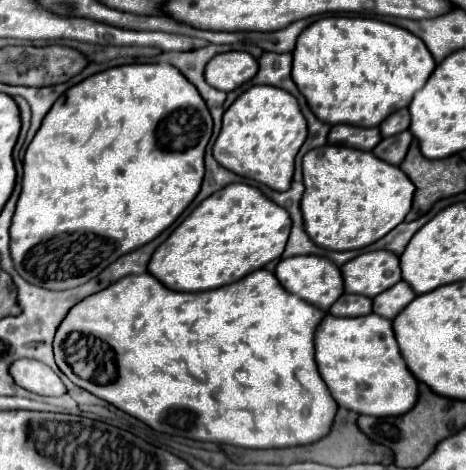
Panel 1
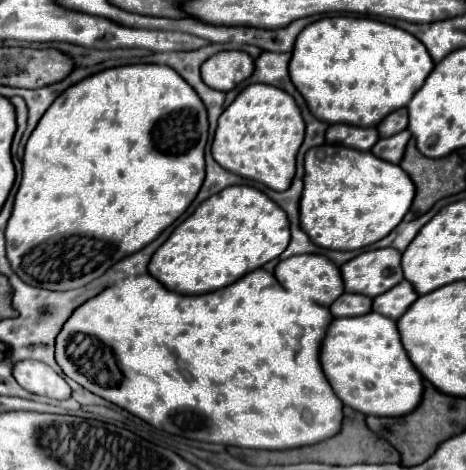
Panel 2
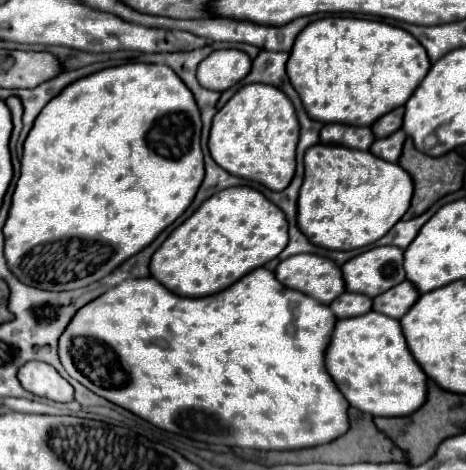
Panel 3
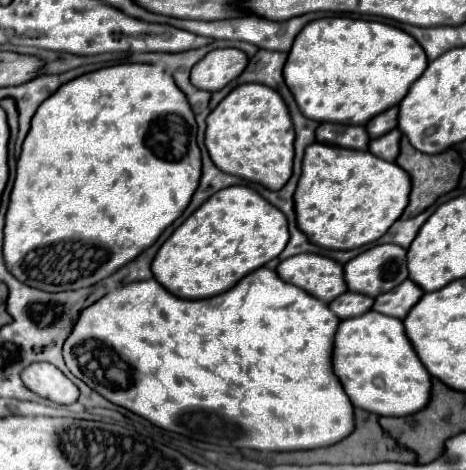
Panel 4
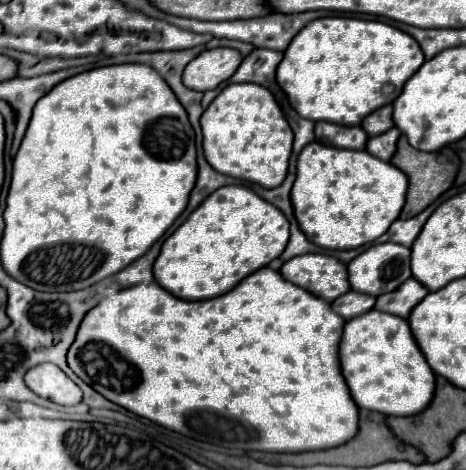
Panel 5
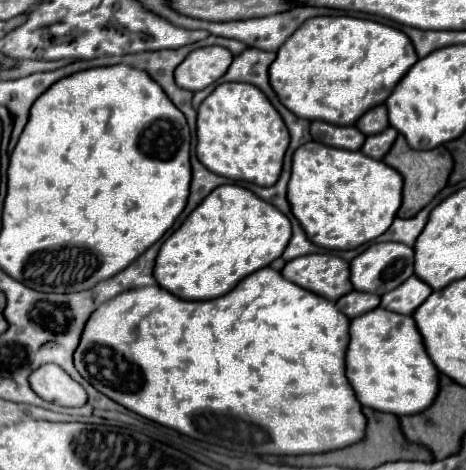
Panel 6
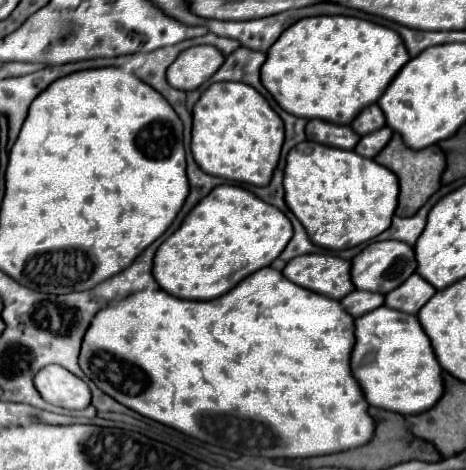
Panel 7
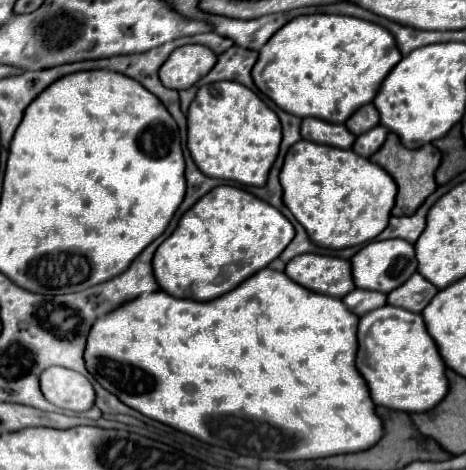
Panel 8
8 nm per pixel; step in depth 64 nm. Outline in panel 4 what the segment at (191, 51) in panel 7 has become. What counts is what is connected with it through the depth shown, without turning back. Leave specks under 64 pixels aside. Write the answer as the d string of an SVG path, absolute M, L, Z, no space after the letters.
M236 48L212 50L196 68L192 68L192 84L200 90L222 90L226 84L236 80L248 64L248 56Z

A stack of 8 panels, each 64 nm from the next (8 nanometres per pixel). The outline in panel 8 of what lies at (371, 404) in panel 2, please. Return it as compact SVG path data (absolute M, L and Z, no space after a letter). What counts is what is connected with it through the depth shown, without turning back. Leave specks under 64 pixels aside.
M390 304L360 316L356 368L368 384L372 402L390 410L428 412L448 392L446 366L426 332L422 316Z

